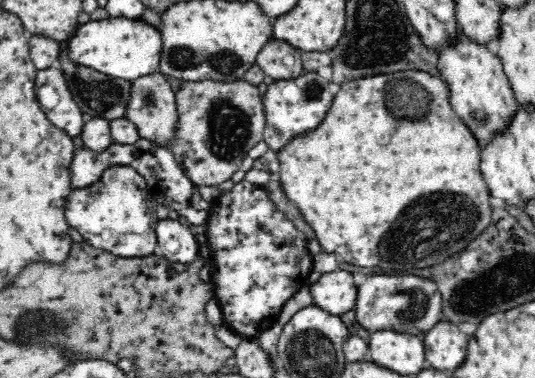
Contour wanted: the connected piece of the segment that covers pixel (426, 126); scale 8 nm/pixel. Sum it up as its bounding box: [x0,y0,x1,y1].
[277,70,494,272]

